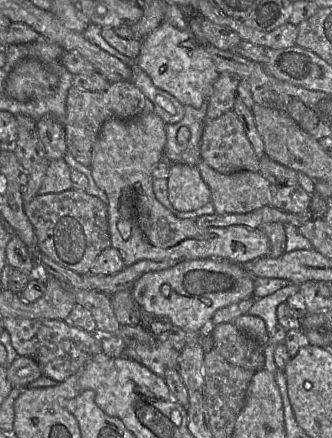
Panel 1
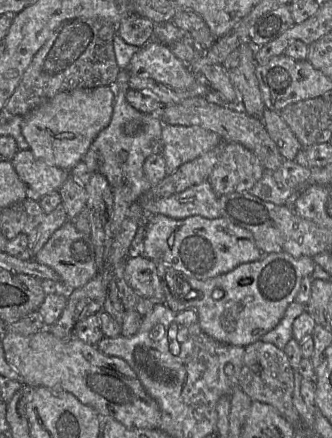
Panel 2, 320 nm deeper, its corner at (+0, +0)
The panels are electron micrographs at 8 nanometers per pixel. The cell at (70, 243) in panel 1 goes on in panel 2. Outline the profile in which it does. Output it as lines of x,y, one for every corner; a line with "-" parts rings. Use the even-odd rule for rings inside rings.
73,220
67,221
53,233
37,253
35,259
52,268
60,276
60,282
68,291
83,287
100,272
96,261
95,247
90,235
80,232
75,227

